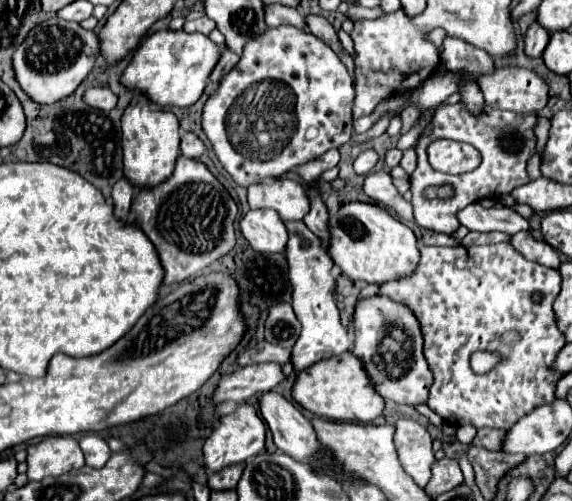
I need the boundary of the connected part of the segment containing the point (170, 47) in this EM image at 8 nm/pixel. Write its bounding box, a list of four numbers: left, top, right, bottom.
[122,30,222,108]

